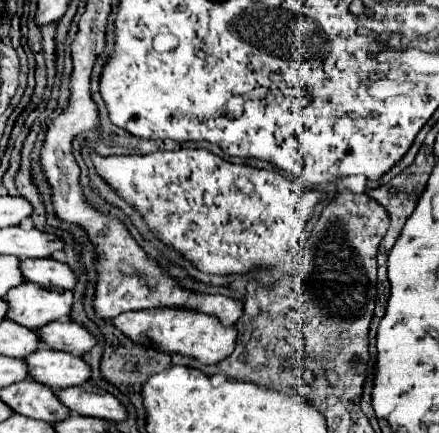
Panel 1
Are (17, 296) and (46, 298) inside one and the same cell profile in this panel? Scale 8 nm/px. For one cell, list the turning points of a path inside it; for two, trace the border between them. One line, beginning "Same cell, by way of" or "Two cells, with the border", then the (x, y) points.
Same cell, by way of (32, 303)

